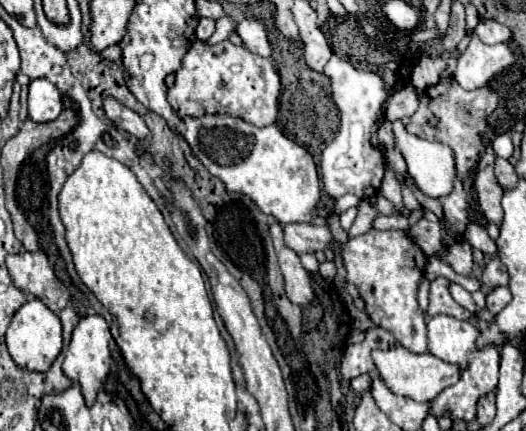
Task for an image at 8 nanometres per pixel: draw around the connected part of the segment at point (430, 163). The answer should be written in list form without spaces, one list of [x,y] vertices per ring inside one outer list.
[[[394,121],[392,123],[392,131],[394,131],[394,149],[398,149],[404,157],[404,161],[408,163],[408,173],[414,179],[416,187],[426,193],[432,199],[440,199],[444,195],[450,195],[454,189],[454,177],[456,177],[456,161],[454,161],[454,151],[448,145],[442,145],[438,141],[426,141],[420,137],[410,135],[402,121]]]

